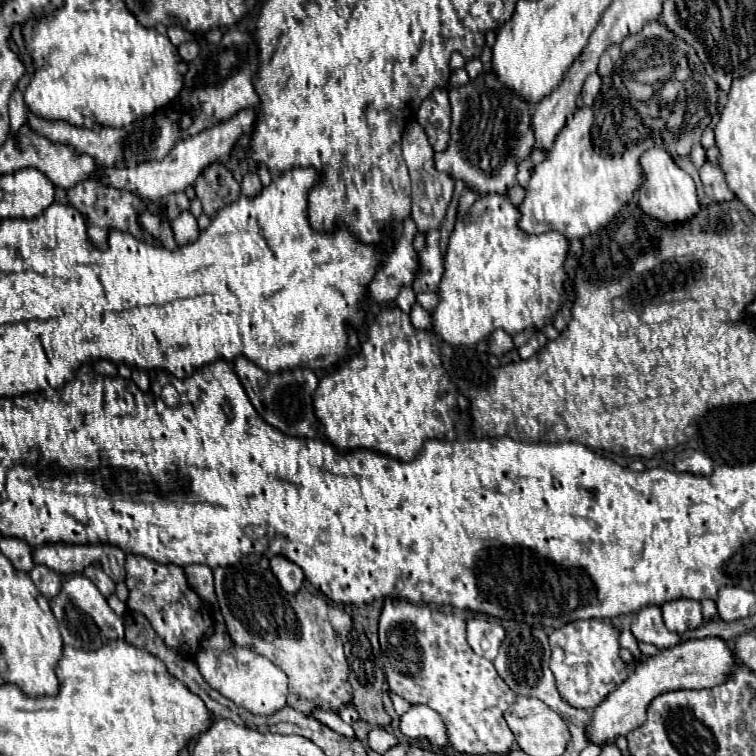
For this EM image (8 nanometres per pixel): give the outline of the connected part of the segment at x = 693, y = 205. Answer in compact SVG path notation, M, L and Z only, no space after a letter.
M653 147L651 151L643 153L639 161L643 169L643 185L639 189L641 211L649 213L649 217L657 217L657 221L665 221L667 225L689 221L689 217L693 217L693 213L697 213L699 209L693 179L681 167L677 167L677 163L667 151L659 147Z

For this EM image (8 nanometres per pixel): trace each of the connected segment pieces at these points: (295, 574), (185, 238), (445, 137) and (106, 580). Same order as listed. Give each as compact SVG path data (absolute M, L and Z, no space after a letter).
M275 555L271 559L271 571L275 573L275 577L279 579L281 587L287 591L287 593L297 593L303 585L303 569L299 565L295 565L293 561L289 561L287 557L281 557L281 555Z
M181 211L179 217L171 221L171 229L173 229L173 237L177 245L187 245L193 241L193 231L199 233L195 223L197 219L191 215L191 211Z
M435 89L419 107L417 121L425 127L435 151L443 151L449 143L451 109L445 89Z
M87 567L87 569L83 571L83 575L89 577L89 579L97 585L97 589L101 591L103 597L109 597L111 593L115 593L115 583L113 583L113 579L111 579L101 567Z

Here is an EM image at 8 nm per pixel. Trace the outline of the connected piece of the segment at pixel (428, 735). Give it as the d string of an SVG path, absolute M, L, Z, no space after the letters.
M413 705L405 715L401 715L401 733L411 739L427 739L433 747L449 745L441 715L427 705Z

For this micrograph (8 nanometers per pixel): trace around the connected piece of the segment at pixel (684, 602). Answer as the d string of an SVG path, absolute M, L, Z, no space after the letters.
M675 599L661 607L663 621L669 631L685 633L689 629L697 629L703 623L701 603L693 599Z

